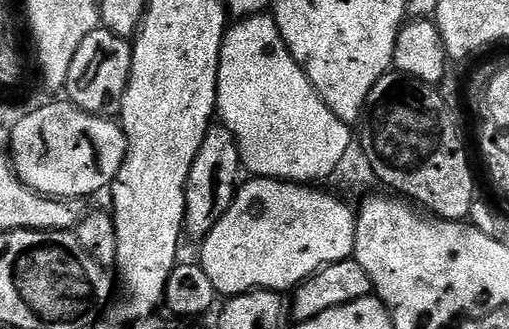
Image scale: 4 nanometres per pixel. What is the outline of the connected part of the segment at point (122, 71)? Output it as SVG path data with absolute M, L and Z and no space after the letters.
M104 28L93 30L79 44L79 52L75 52L75 60L71 60L71 68L67 72L63 90L67 92L68 101L83 112L94 114L100 118L113 118L120 115L123 96L127 92L127 84L131 76L131 60L133 47L130 39L115 36L115 32Z

